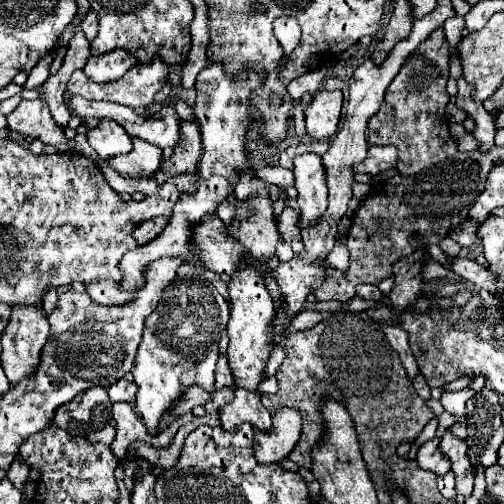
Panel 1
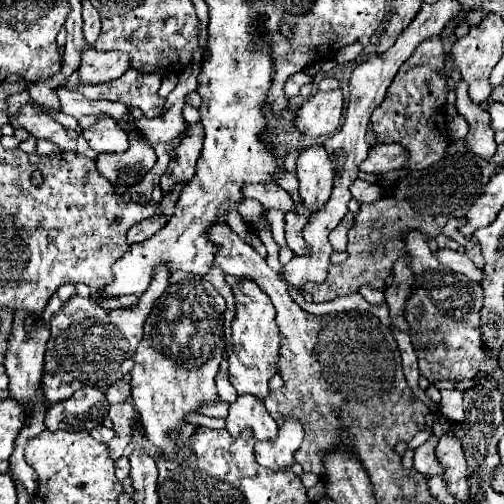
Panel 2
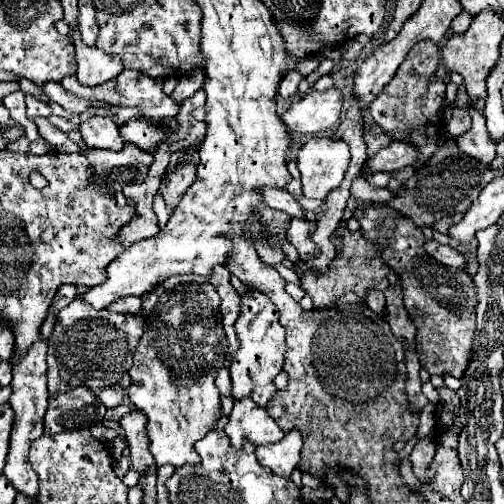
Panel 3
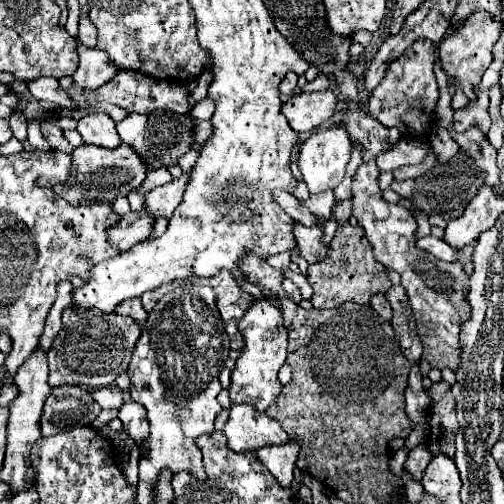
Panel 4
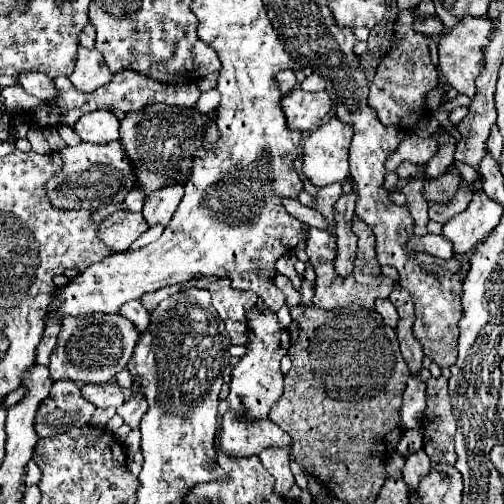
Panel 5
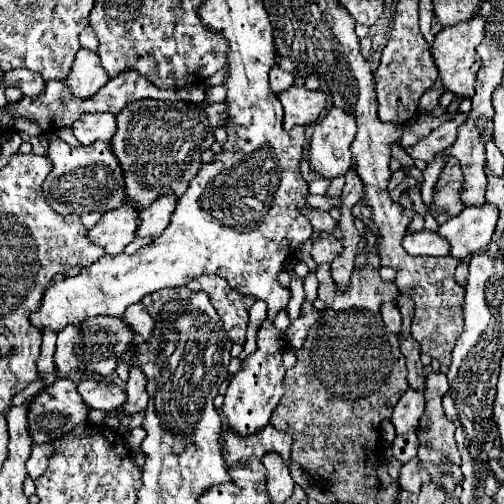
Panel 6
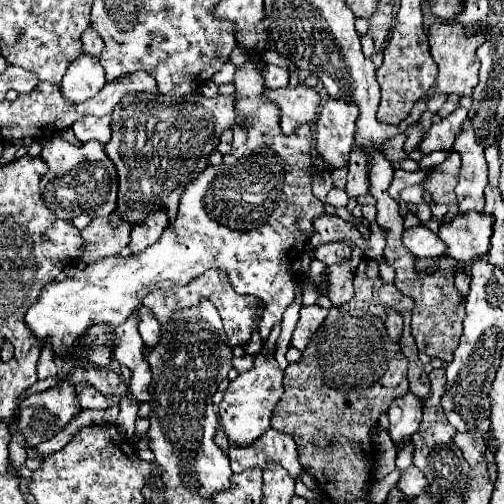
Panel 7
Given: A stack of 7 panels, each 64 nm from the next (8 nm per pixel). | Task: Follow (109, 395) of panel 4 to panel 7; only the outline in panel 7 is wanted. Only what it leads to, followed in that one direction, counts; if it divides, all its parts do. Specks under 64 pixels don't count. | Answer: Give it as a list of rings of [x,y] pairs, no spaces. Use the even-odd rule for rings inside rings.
[[[88,384],[76,386],[76,400],[78,400],[80,408],[110,408],[120,402],[118,396],[110,396],[110,398],[102,396],[98,390],[94,390]]]

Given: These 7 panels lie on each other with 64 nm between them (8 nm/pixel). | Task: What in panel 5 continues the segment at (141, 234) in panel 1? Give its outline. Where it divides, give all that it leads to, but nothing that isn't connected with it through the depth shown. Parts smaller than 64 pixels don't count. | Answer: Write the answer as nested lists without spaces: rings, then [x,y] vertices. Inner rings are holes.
[[[116,210],[102,220],[98,236],[108,248],[112,248],[112,252],[124,252],[146,230],[148,226],[140,212]]]

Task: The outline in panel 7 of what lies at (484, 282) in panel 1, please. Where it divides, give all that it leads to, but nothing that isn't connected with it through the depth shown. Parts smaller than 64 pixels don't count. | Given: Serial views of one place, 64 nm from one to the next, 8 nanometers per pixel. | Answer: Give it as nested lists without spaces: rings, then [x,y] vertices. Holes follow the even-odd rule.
[[[422,224],[404,230],[404,246],[416,258],[436,258],[436,256],[444,256],[446,252],[446,244]]]

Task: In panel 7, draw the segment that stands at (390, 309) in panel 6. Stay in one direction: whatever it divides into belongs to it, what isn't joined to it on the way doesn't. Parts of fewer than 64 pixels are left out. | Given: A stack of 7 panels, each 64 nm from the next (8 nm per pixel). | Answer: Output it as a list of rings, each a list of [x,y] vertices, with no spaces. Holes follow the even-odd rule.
[[[388,310],[388,320],[386,320],[386,330],[388,330],[388,338],[400,342],[402,336],[402,316],[394,310]]]

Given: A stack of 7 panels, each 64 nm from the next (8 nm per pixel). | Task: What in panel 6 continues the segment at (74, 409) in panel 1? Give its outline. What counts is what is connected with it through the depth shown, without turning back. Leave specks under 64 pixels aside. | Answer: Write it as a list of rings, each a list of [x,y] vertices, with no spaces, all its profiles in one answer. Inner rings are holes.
[[[58,378],[38,396],[34,396],[34,400],[28,404],[28,432],[34,444],[60,438],[68,434],[72,428],[76,428],[78,424],[86,422],[86,418],[88,418],[88,406],[82,402],[80,394],[76,392],[76,384],[68,378]]]

